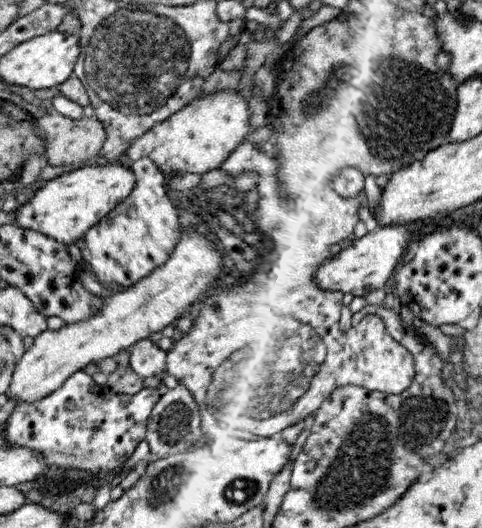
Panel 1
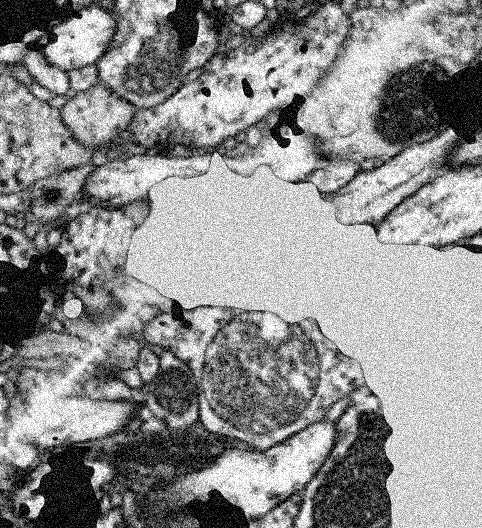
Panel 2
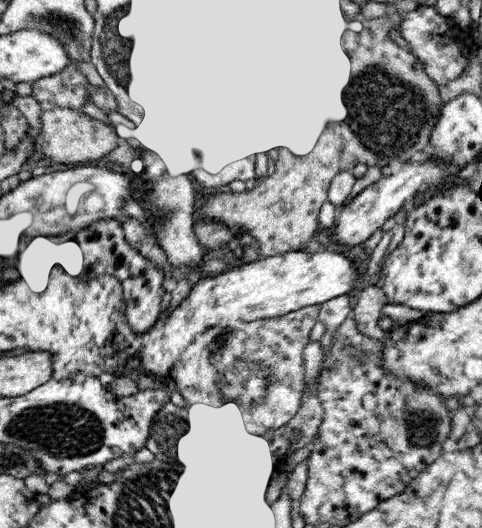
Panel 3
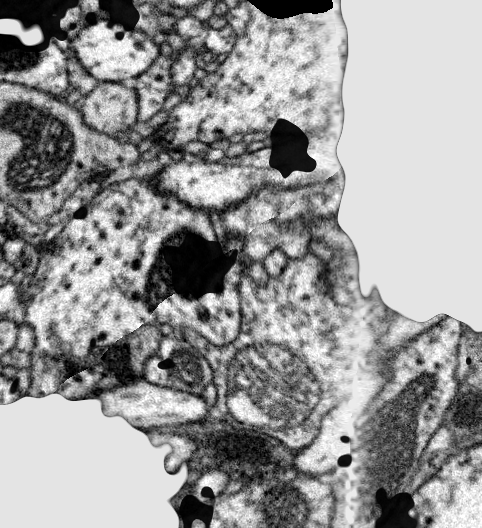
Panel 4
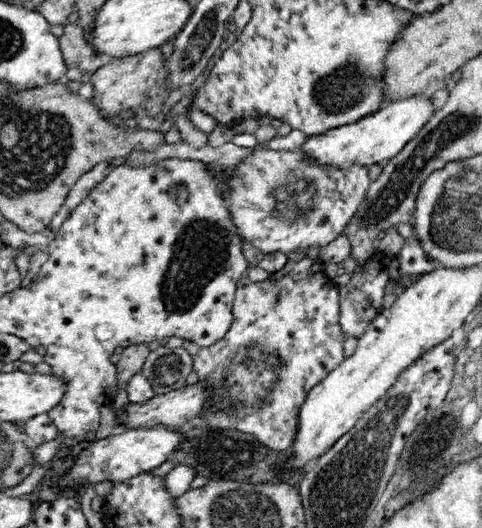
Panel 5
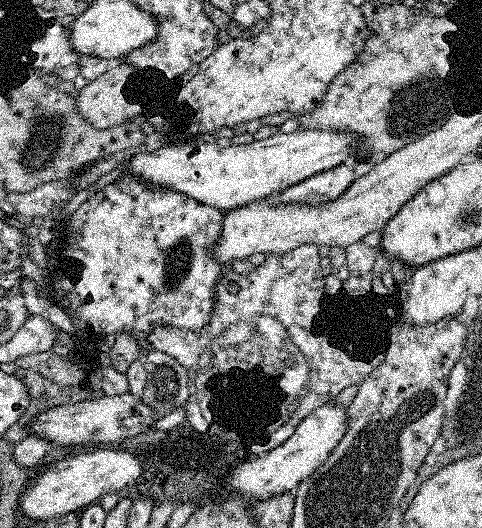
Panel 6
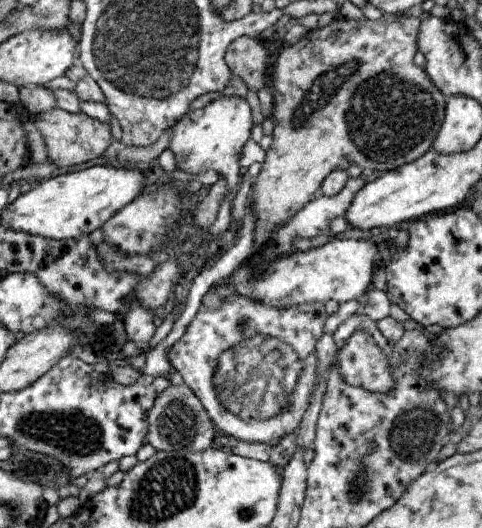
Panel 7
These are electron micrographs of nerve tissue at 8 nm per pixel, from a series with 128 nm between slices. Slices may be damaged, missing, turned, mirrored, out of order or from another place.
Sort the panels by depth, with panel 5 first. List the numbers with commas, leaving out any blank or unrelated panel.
5, 4, 6, 2, 1, 7, 3

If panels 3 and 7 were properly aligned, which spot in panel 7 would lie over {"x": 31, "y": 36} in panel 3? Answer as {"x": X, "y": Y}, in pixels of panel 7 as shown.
{"x": 23, "y": 44}

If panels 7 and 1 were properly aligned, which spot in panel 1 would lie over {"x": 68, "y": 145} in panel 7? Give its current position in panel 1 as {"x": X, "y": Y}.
{"x": 57, "y": 151}

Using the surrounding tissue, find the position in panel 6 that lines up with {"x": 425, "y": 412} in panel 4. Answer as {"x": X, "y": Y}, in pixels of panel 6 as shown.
{"x": 413, "y": 435}

